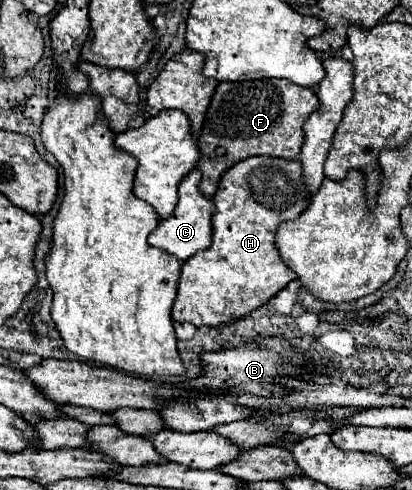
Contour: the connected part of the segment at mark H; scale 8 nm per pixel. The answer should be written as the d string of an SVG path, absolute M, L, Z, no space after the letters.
M252 156L234 164L220 178L218 190L212 198L216 208L216 220L212 218L212 244L210 248L196 252L182 264L182 274L178 278L178 294L176 304L172 308L174 322L190 322L196 328L200 326L218 326L240 320L248 316L252 310L262 306L266 300L274 296L274 290L282 290L290 280L294 280L294 272L282 262L278 250L274 246L276 226L284 220L298 218L300 212L308 206L308 196L302 184L302 170L298 160L278 160L266 156Z

